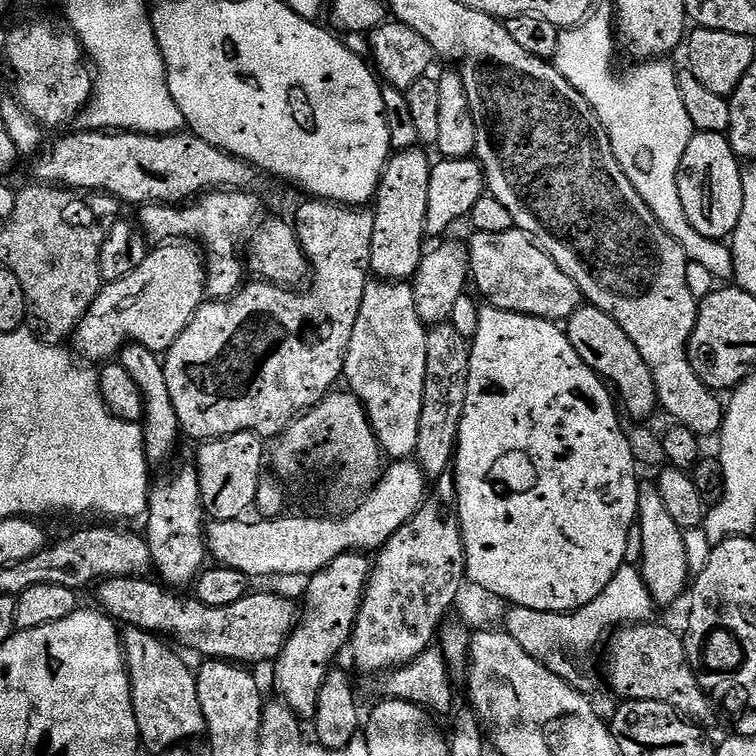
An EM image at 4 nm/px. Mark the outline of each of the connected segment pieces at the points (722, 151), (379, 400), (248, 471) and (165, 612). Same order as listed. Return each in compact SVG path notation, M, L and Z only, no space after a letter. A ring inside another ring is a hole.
M697 131L682 154L678 170L678 194L690 226L708 240L727 241L742 218L743 181L741 161L732 152L727 135Z
M369 281L351 334L343 379L363 403L380 447L392 460L409 459L416 453L427 341L427 327L418 318L411 285L403 281Z
M239 432L217 440L205 440L196 452L194 467L202 494L202 506L207 519L238 520L253 511L258 486L262 479L260 467L266 464L265 441L254 432Z
M127 576L99 581L94 588L96 600L101 604L97 605L117 625L173 636L182 647L197 652L200 658L226 660L241 666L264 664L267 660L269 663L280 655L296 626L297 605L295 608L286 597L275 596L272 592L252 590L238 602L230 602L230 606L206 606L195 598L183 600L180 594L169 590L163 583L148 579Z

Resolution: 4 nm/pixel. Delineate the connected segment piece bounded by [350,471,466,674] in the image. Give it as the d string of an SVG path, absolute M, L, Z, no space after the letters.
M451 471L442 474L429 491L424 504L375 553L372 577L364 592L364 601L356 624L352 628L350 653L352 660L364 672L383 674L391 669L409 664L433 647L447 612L453 611L458 588L466 581L464 571L464 539L460 529L460 514L456 506L456 477Z

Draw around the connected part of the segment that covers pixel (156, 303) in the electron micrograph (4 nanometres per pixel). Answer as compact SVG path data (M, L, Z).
M165 242L153 247L134 274L101 287L75 330L75 351L85 361L99 362L111 361L126 344L141 344L157 354L167 352L205 303L207 282L206 260L195 243Z

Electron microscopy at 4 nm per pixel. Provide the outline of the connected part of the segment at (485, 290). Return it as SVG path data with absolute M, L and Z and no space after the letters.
M515 227L502 234L478 232L471 238L470 280L491 307L553 322L567 322L582 306L578 285L527 232Z

